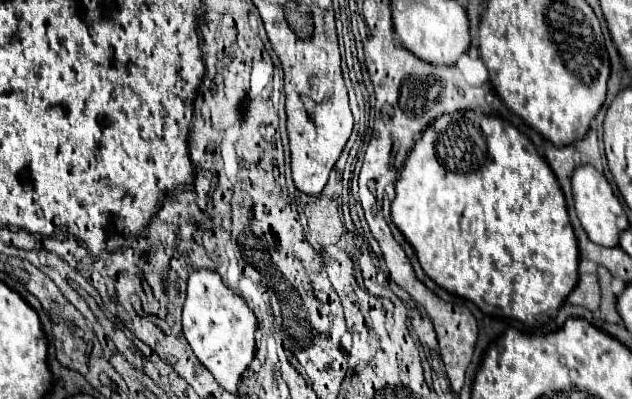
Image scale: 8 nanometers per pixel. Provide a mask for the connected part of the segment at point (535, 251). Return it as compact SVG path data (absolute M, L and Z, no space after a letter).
M455 111L451 115L441 115L435 123L431 123L423 131L421 139L409 151L409 155L407 155L407 159L399 171L399 179L395 181L395 199L391 203L391 219L397 225L397 229L405 235L405 239L413 245L415 255L417 255L423 271L439 287L447 289L449 293L477 303L477 307L483 313L489 313L489 315L501 313L503 317L521 321L525 327L539 327L539 325L549 323L557 315L559 307L565 303L567 295L571 293L571 289L577 283L579 251L577 251L577 239L575 239L573 227L569 223L563 191L561 191L551 167L537 153L533 143L523 133L519 133L511 123L505 123L497 117L479 115L475 111Z

